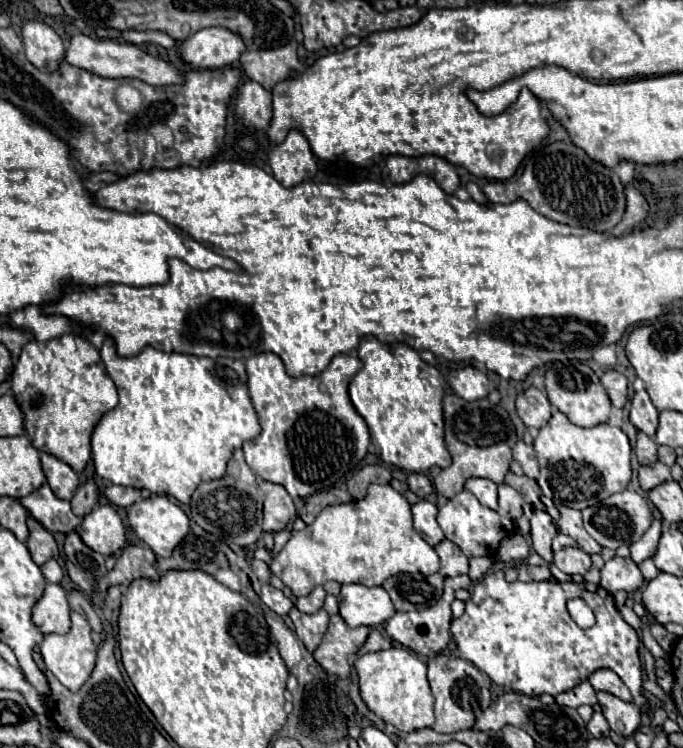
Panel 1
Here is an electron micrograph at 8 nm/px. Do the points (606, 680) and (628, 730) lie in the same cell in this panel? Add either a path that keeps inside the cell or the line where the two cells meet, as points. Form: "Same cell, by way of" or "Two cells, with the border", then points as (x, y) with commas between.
Two cells, with the border (596, 691), (608, 692), (613, 694), (613, 696), (617, 696), (617, 698), (620, 698), (621, 700), (634, 703)

